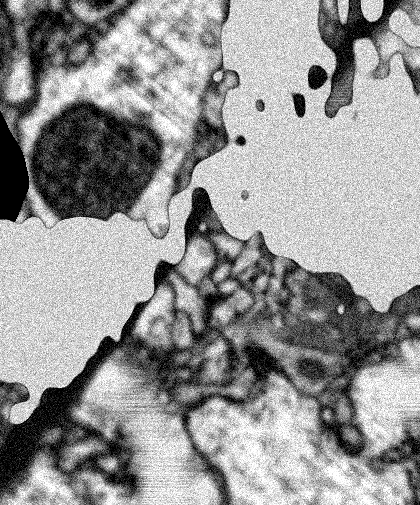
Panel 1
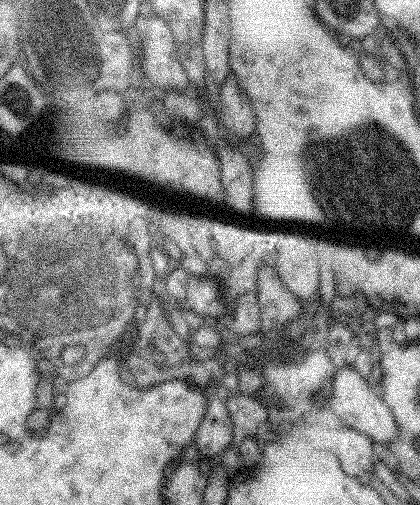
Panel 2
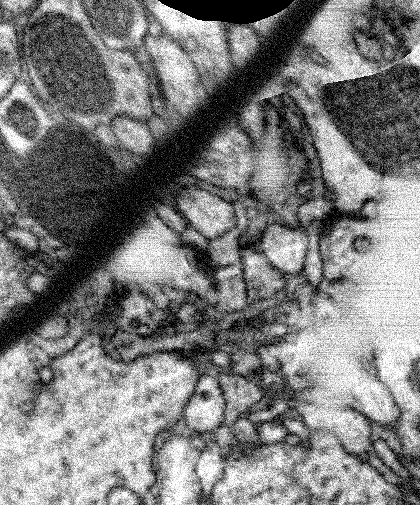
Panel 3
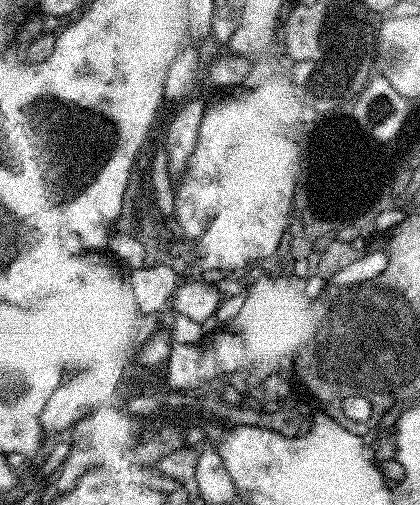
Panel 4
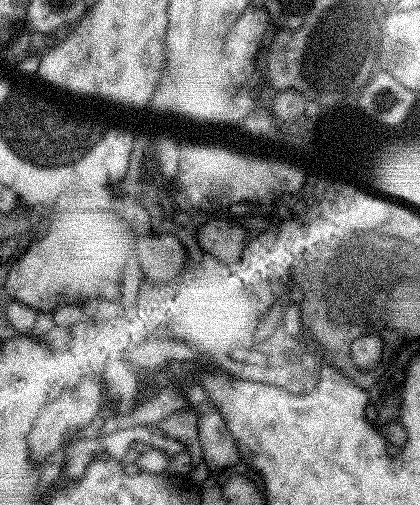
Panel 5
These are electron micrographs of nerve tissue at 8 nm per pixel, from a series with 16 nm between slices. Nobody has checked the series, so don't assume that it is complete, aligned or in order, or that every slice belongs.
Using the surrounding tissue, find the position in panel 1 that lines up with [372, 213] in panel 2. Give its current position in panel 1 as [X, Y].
[85, 191]

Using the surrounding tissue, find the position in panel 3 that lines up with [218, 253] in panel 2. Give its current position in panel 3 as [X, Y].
[190, 225]

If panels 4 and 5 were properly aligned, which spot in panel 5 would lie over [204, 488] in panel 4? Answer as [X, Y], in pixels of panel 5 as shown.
[207, 450]

